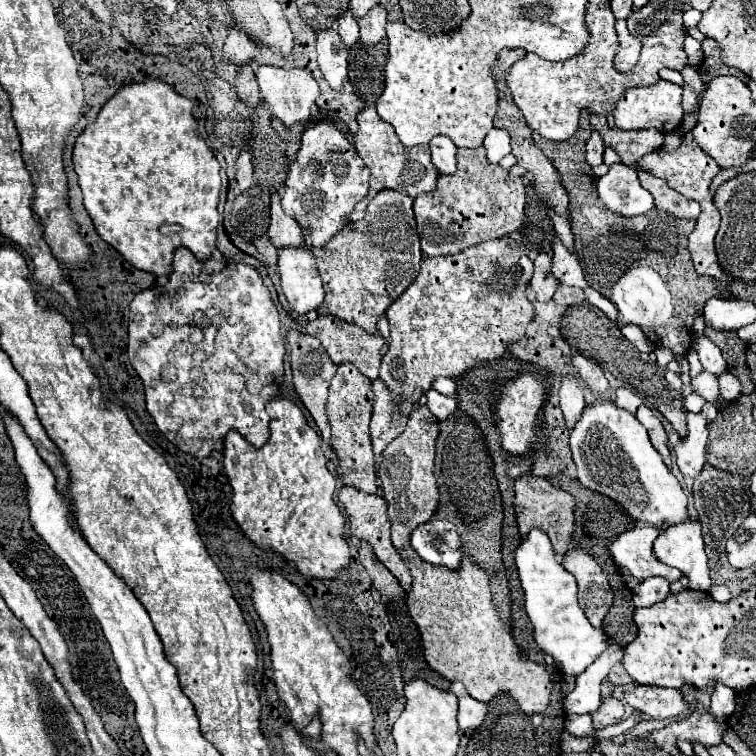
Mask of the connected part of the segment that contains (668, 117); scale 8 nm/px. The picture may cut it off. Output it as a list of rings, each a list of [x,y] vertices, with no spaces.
[[[660,79],[654,85],[654,95],[636,95],[636,111],[614,111],[614,123],[620,129],[654,127],[662,133],[672,133],[684,117],[680,101],[682,87]]]

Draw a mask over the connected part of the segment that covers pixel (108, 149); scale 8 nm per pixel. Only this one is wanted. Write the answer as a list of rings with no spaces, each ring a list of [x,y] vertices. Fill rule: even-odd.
[[[150,79],[146,83],[130,83],[104,103],[94,123],[78,135],[72,153],[84,207],[98,235],[118,249],[134,267],[154,275],[172,273],[172,253],[176,247],[192,249],[200,261],[208,259],[216,249],[220,163],[200,137],[192,109],[194,101],[176,93],[164,81]],[[165,224],[177,224],[182,229],[178,233],[163,234],[160,228]]]

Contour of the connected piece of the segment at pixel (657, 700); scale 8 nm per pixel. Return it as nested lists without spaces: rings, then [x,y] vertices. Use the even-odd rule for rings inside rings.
[[[632,685],[626,689],[624,699],[636,711],[650,719],[670,719],[690,715],[690,703],[680,689],[664,689],[652,685]]]

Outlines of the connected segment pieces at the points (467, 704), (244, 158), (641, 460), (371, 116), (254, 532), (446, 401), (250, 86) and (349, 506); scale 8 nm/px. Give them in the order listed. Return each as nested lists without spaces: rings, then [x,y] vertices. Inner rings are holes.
[[[456,681],[450,685],[450,693],[454,693],[458,697],[458,705],[460,705],[460,711],[458,711],[458,725],[464,733],[468,731],[474,731],[486,717],[488,709],[486,709],[486,703],[480,703],[476,699],[472,699],[466,691],[466,687]]]
[[[242,151],[236,159],[236,181],[240,191],[248,191],[252,187],[252,157],[248,151]]]
[[[598,401],[594,405],[588,405],[580,417],[580,421],[574,425],[570,431],[570,449],[574,455],[574,463],[578,467],[578,481],[592,489],[598,491],[616,503],[620,503],[632,519],[650,523],[654,527],[664,527],[664,525],[676,525],[684,523],[690,519],[688,515],[688,495],[684,493],[680,481],[672,475],[672,471],[664,465],[660,453],[652,447],[646,429],[638,423],[638,419],[616,407],[612,401]]]
[[[370,103],[366,105],[360,115],[358,115],[358,133],[354,135],[354,147],[358,151],[358,155],[362,157],[364,165],[370,169],[370,191],[368,195],[354,207],[350,221],[356,221],[364,215],[368,203],[374,199],[374,195],[382,189],[396,189],[404,195],[416,197],[422,193],[432,193],[436,191],[436,183],[438,183],[438,171],[434,169],[432,161],[430,161],[430,149],[428,145],[420,145],[420,147],[404,147],[400,143],[400,139],[396,137],[396,131],[390,123],[384,123],[380,119],[380,115],[376,113],[376,105]]]
[[[276,395],[268,403],[270,415],[270,439],[264,447],[252,447],[238,431],[230,431],[224,437],[224,469],[234,489],[230,511],[244,533],[262,549],[272,549],[296,563],[298,571],[312,579],[334,579],[336,573],[348,565],[350,553],[342,539],[344,515],[334,503],[336,479],[328,471],[328,461],[320,445],[318,433],[308,425],[300,407],[282,395]]]
[[[434,389],[426,391],[426,399],[428,399],[428,401],[426,401],[428,409],[430,409],[440,421],[448,419],[448,415],[452,415],[452,411],[458,409],[458,397],[448,397],[448,395],[442,395],[442,393],[434,391]]]
[[[249,65],[240,67],[240,75],[236,79],[236,91],[238,97],[248,103],[250,107],[256,107],[256,103],[262,103],[259,86],[254,71]]]
[[[344,485],[340,489],[340,503],[344,505],[344,511],[346,511],[348,521],[350,521],[350,535],[360,539],[360,541],[370,543],[372,549],[374,549],[374,555],[382,561],[382,565],[388,567],[388,571],[392,571],[392,575],[398,579],[398,583],[402,585],[404,591],[410,591],[412,579],[410,579],[408,567],[404,565],[402,557],[394,551],[394,547],[390,543],[390,521],[388,521],[388,515],[386,515],[386,501],[384,501],[384,497],[364,493],[364,491],[360,491],[360,489],[352,487],[352,485]]]

